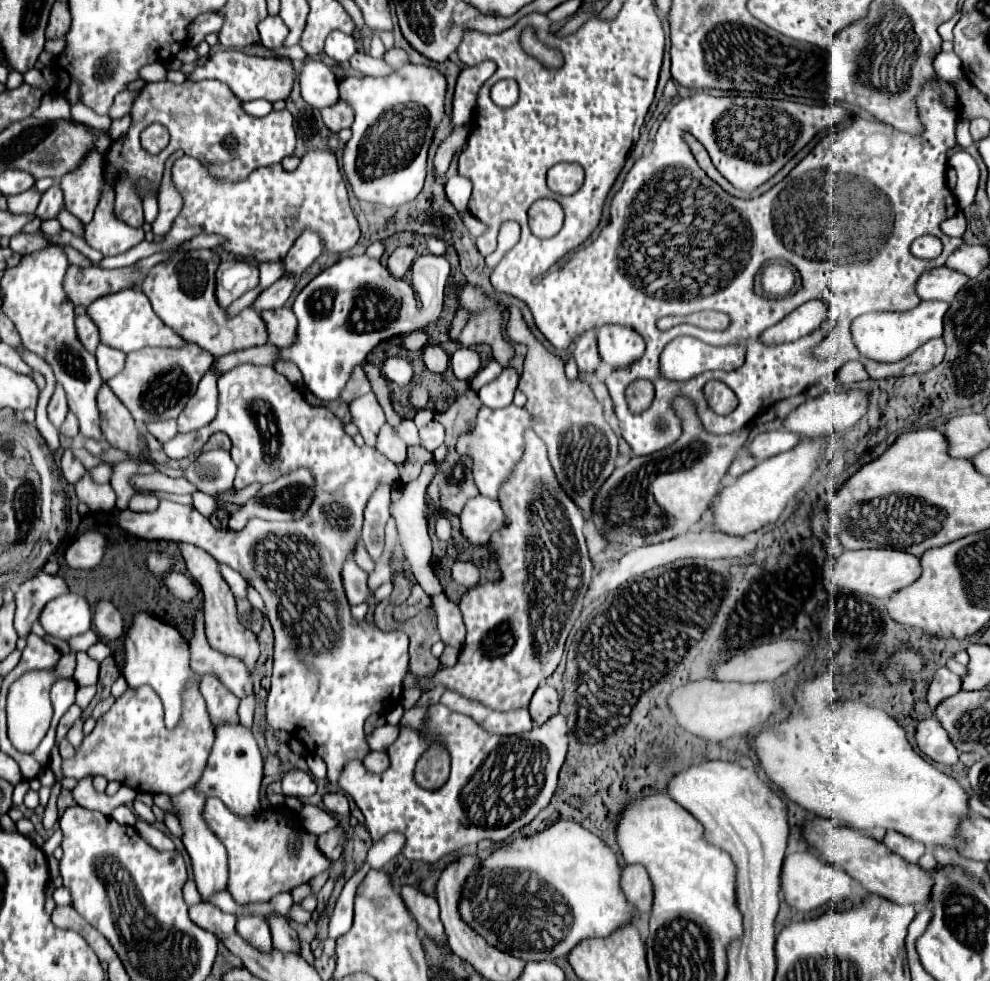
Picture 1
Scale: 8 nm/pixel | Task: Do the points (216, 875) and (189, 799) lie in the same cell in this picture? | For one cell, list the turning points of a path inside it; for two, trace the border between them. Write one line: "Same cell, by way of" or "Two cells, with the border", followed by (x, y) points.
Same cell, by way of (220, 864), (215, 850)

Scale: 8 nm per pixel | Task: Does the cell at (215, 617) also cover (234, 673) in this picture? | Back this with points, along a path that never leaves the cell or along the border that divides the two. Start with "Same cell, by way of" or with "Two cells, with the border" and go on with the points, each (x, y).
Two cells, with the border (203, 611), (205, 635), (210, 646), (226, 656), (237, 658), (241, 663), (244, 663), (245, 669), (252, 676)

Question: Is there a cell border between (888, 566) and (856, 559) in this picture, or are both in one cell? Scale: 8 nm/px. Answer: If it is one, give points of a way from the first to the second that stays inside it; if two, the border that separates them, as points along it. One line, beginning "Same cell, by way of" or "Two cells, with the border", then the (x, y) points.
Same cell, by way of (872, 564)

